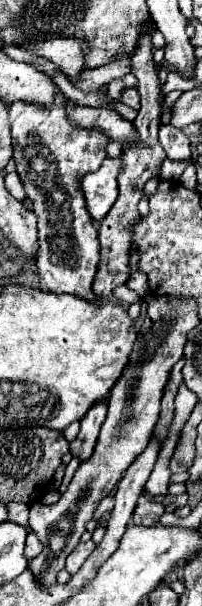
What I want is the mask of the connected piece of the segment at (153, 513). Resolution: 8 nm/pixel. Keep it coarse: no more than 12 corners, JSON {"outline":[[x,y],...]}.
{"outline":[[139,496],[132,520],[135,525],[152,526],[165,512],[146,498]]}

